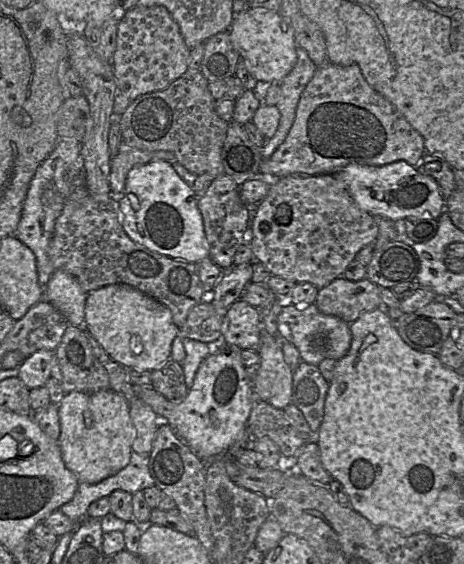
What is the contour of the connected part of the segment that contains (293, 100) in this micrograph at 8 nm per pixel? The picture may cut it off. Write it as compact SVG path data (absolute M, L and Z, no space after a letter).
M296 46L296 55L294 67L279 82L281 97L276 107L281 115L280 121L274 136L261 148L263 159L268 159L286 139L295 119L300 96L317 68L303 48Z

